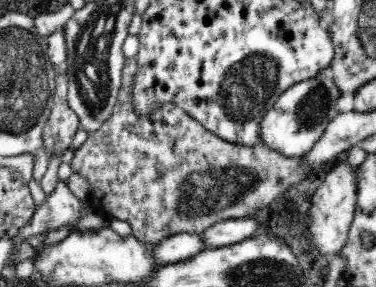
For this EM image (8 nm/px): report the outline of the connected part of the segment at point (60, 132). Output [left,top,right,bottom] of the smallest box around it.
[43,72,80,161]

